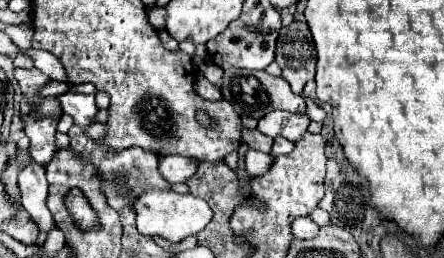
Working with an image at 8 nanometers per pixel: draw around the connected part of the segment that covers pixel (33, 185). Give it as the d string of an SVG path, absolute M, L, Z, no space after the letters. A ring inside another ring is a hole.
M30 163L18 179L22 191L22 205L34 219L40 231L48 231L48 223L52 223L52 215L46 207L48 197L48 181L44 167Z

